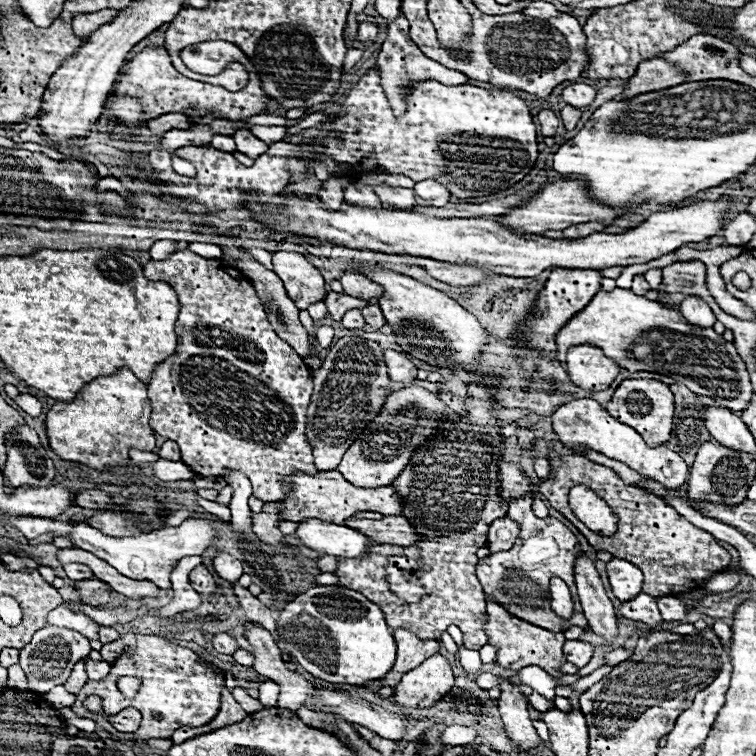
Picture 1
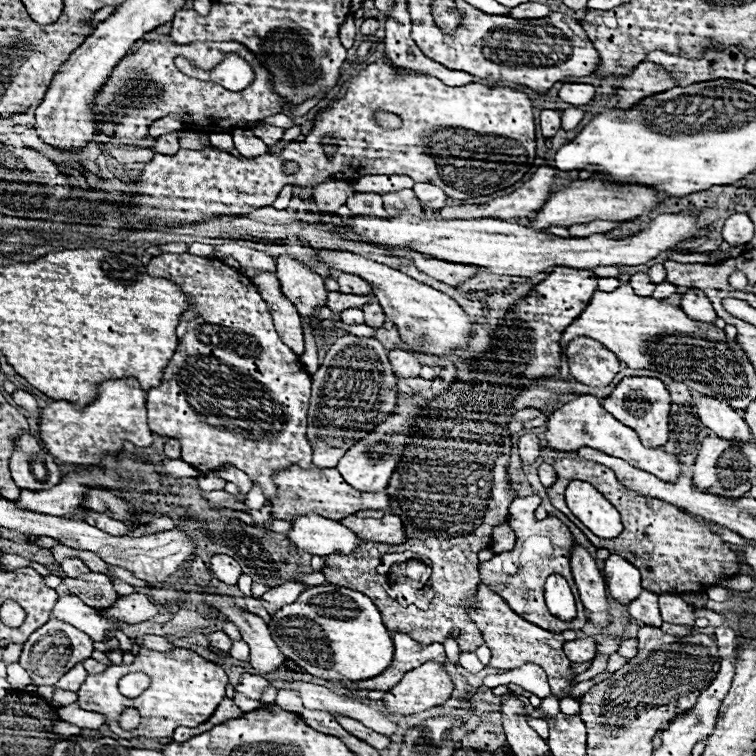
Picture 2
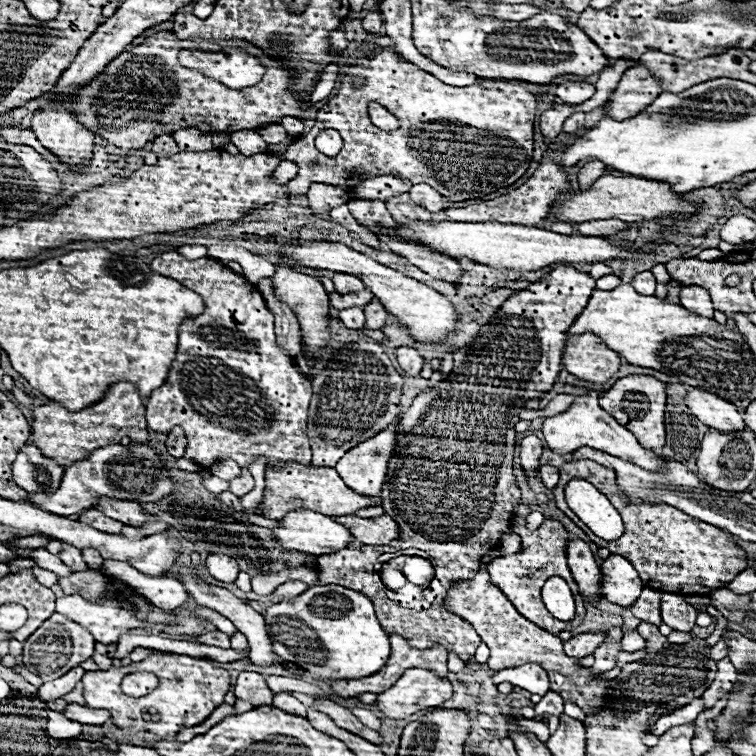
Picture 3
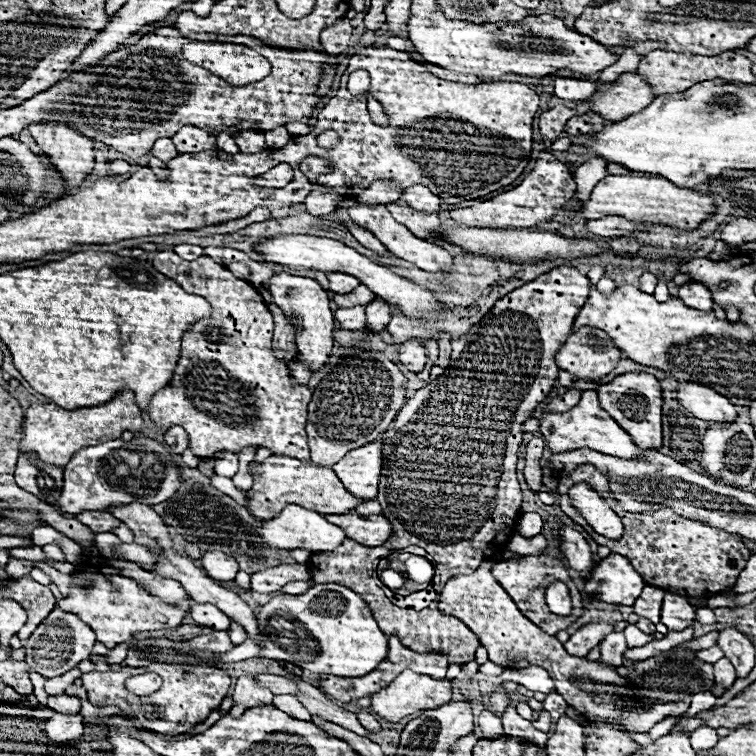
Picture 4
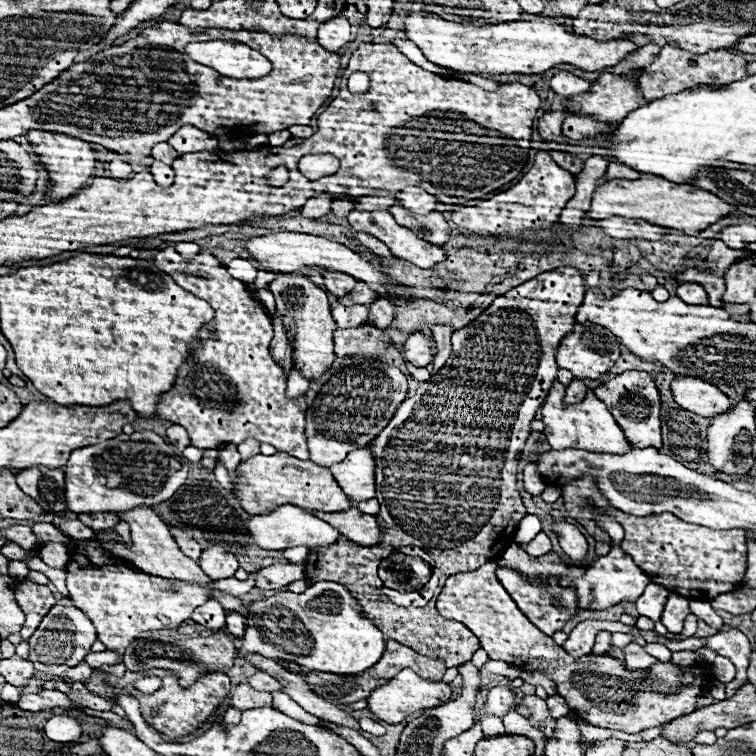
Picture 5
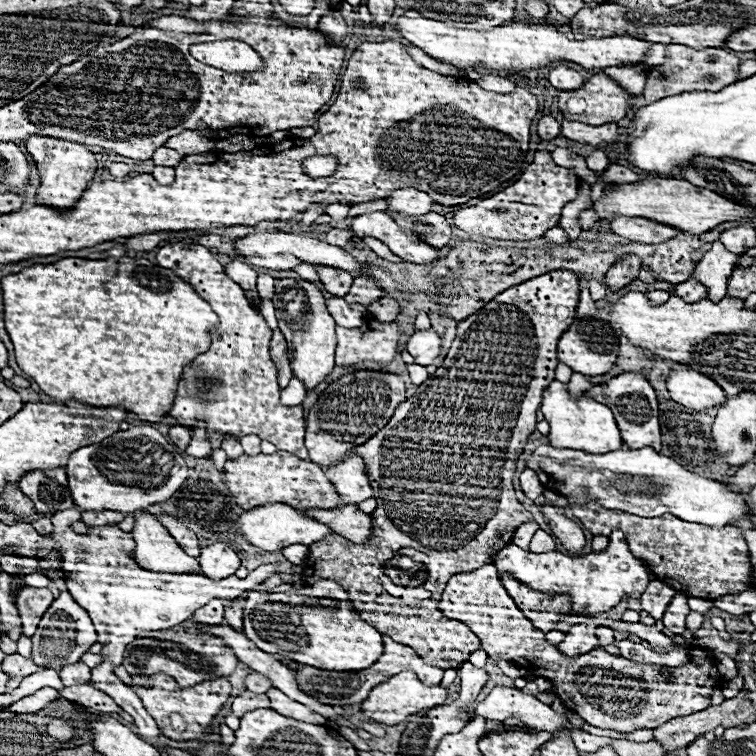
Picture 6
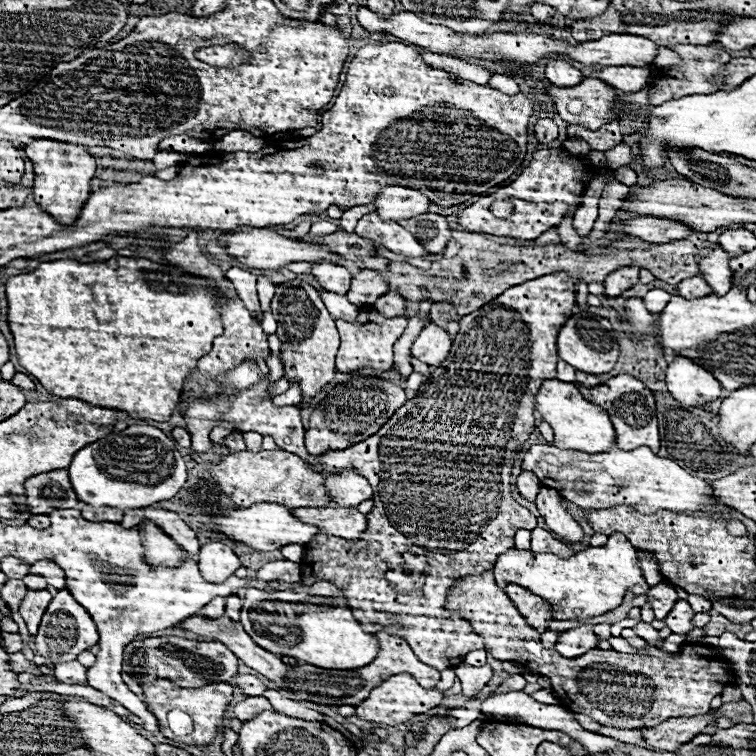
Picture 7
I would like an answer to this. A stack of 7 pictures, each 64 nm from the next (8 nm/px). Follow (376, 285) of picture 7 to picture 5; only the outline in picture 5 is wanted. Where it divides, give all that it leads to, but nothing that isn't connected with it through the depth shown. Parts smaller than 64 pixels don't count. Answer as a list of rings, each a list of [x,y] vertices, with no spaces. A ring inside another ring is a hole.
[[[356,282],[356,286],[344,296],[344,298],[338,298],[342,304],[372,304],[380,294],[374,292],[366,282]]]

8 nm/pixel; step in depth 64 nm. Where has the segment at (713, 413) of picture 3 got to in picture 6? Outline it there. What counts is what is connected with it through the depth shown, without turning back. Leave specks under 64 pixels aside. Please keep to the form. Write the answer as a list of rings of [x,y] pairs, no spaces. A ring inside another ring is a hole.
[[[672,364],[666,386],[672,400],[692,410],[706,412],[726,400],[726,394],[714,380],[702,376],[702,372],[694,368],[686,368],[686,364]]]

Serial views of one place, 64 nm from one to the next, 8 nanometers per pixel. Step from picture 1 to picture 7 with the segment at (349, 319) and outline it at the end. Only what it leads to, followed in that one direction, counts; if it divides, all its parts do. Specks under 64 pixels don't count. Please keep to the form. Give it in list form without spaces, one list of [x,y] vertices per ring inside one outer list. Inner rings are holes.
[[[318,288],[328,312],[334,316],[334,318],[344,318],[344,320],[350,320],[354,322],[356,316],[358,316],[358,310],[360,306],[354,306],[346,300],[346,296],[340,296],[340,294],[334,294],[334,292],[326,292],[324,288]]]

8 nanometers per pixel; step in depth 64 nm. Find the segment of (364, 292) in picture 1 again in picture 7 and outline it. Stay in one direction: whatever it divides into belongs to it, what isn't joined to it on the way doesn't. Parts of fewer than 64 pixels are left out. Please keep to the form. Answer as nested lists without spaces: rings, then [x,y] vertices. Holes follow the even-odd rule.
[[[328,260],[312,262],[312,274],[318,280],[318,284],[322,288],[326,288],[328,292],[346,294],[348,288],[350,288],[352,274],[340,264],[334,264],[334,262],[328,262]]]

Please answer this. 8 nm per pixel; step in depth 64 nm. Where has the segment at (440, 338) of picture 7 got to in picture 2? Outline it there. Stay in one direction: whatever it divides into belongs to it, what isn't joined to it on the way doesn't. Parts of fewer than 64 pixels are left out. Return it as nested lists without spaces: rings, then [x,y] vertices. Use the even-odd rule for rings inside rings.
[[[398,348],[390,350],[388,358],[390,358],[394,374],[400,378],[416,378],[422,368],[420,362],[416,360],[416,354],[408,352],[408,350],[398,350]]]

